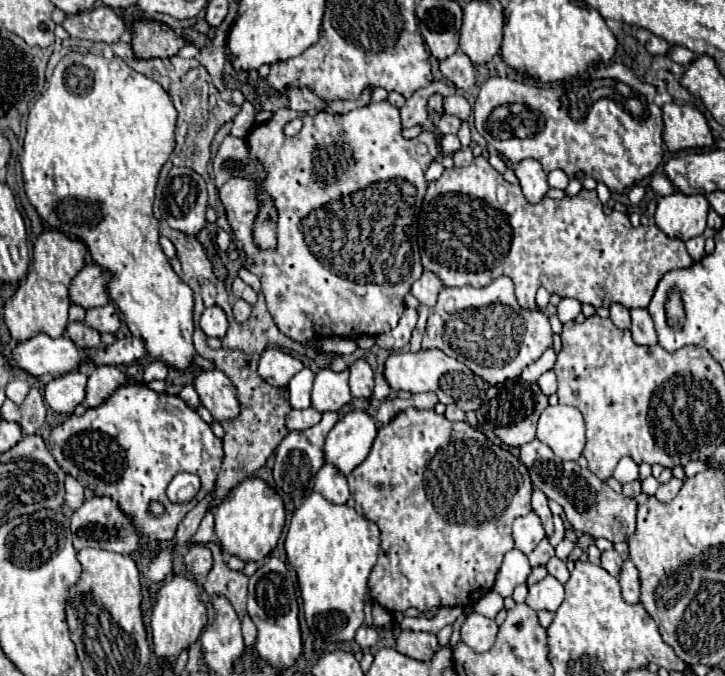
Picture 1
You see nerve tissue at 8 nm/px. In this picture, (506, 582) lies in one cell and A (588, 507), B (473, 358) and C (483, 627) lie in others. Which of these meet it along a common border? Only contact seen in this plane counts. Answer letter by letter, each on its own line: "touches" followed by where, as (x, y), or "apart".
A: apart
B: apart
C: apart

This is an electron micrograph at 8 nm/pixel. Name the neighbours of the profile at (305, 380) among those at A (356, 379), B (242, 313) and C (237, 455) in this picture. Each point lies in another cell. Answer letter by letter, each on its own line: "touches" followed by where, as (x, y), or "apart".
A: apart
B: apart
C: touches (288, 398)

